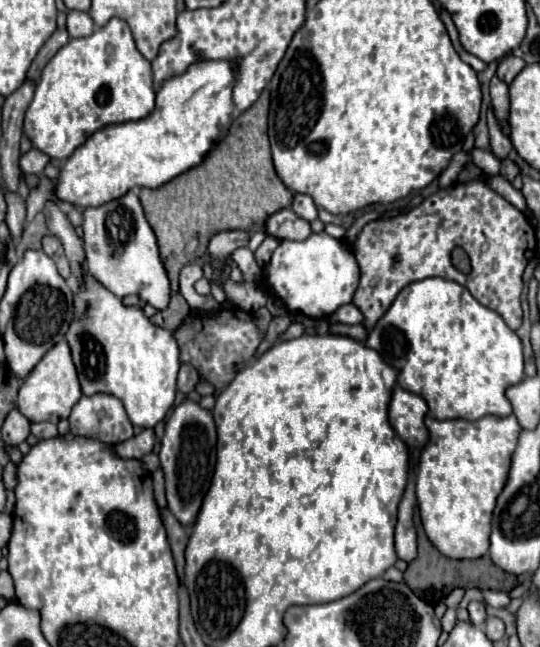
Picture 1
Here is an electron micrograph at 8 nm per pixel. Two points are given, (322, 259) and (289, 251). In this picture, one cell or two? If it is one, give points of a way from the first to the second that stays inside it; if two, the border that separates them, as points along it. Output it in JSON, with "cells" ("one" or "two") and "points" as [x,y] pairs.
{"cells":"one","points":[[306,251]]}

